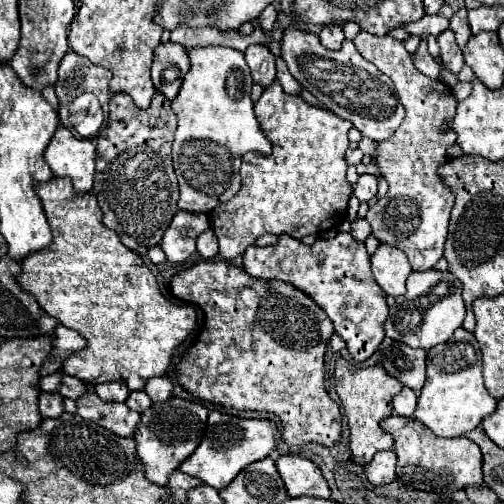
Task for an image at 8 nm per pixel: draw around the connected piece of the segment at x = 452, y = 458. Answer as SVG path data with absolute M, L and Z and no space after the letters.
M396 414L384 418L380 428L394 438L394 452L398 456L396 476L412 488L424 492L456 492L466 486L482 484L482 452L466 436L438 438L418 420L400 418Z

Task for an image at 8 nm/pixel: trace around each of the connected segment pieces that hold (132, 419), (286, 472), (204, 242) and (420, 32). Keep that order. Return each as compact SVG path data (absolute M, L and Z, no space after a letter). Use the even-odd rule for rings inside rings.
M86 384L86 394L76 400L78 414L88 420L96 422L98 426L110 430L116 436L132 436L134 428L140 422L140 414L130 410L126 404L120 402L104 402L96 396L94 386Z
M284 454L276 460L276 470L280 472L288 496L314 496L330 498L330 488L320 472L320 468L302 454Z
M206 230L202 232L202 236L198 236L198 252L204 260L212 260L218 256L218 240L214 236L214 230Z
M424 16L418 22L410 22L404 26L410 34L420 36L420 38L428 38L428 36L438 36L442 30L448 28L448 20L444 16Z

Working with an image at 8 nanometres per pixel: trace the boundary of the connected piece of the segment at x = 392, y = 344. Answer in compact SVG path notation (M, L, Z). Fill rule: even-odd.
M384 338L380 344L382 368L404 386L420 392L426 380L426 352L414 350L402 342Z

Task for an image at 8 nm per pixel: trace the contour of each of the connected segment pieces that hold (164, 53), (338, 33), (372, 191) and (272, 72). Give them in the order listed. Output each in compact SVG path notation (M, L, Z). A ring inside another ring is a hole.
M174 42L160 44L154 50L154 64L152 64L152 80L156 90L164 94L168 100L174 100L188 68L190 60L184 46Z
M328 24L322 28L320 32L320 42L324 48L330 48L330 50L338 50L344 42L344 32L338 24Z
M362 174L356 188L354 188L354 194L360 202L368 202L376 196L376 188L378 188L378 180L376 176L370 176L370 174Z
M252 44L246 48L246 62L252 72L252 78L262 88L268 88L276 80L276 64L274 56L264 44Z

